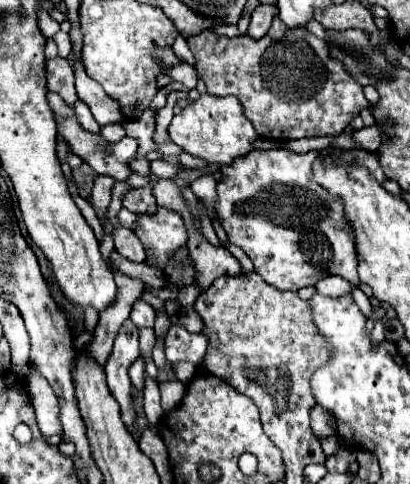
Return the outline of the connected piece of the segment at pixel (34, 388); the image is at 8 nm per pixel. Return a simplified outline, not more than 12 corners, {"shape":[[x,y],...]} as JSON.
{"shape":[[38,373],[28,375],[28,395],[44,436],[60,435],[58,401]]}

